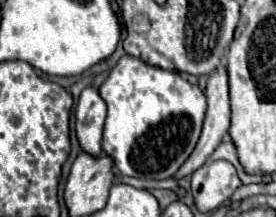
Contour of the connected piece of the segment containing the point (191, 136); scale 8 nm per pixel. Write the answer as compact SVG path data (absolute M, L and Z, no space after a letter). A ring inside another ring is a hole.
M124 55L102 83L100 95L108 105L102 151L114 159L116 169L136 179L174 177L198 143L206 113L204 91L176 71Z

